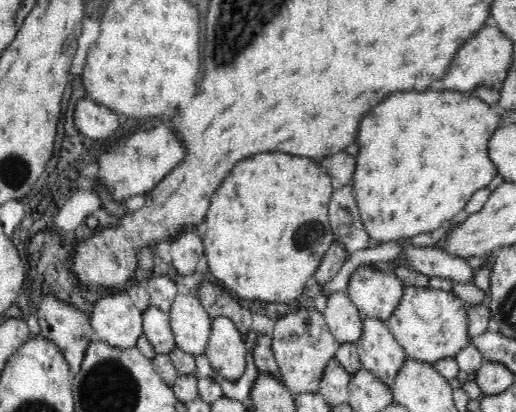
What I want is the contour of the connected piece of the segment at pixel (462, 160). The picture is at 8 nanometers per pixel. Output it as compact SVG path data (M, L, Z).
M426 90L426 92L398 92L398 94L390 94L388 98L384 98L384 102L380 102L378 106L374 106L362 120L360 120L360 130L358 130L358 156L356 156L356 170L350 182L354 191L354 196L359 208L362 224L372 240L378 242L390 242L390 240L400 240L402 238L410 238L418 236L422 232L430 232L446 225L453 219L457 219L463 215L464 206L470 200L470 197L476 190L487 187L492 179L498 175L496 166L492 164L491 158L488 158L489 138L494 134L494 130L500 126L500 118L498 114L484 104L481 99L472 95L470 92L434 92L434 90Z

